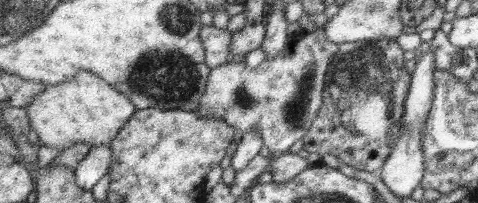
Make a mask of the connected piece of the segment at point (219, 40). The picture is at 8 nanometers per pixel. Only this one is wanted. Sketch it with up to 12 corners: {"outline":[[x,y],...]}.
{"outline":[[213,25],[200,30],[206,62],[232,61],[232,32]]}

